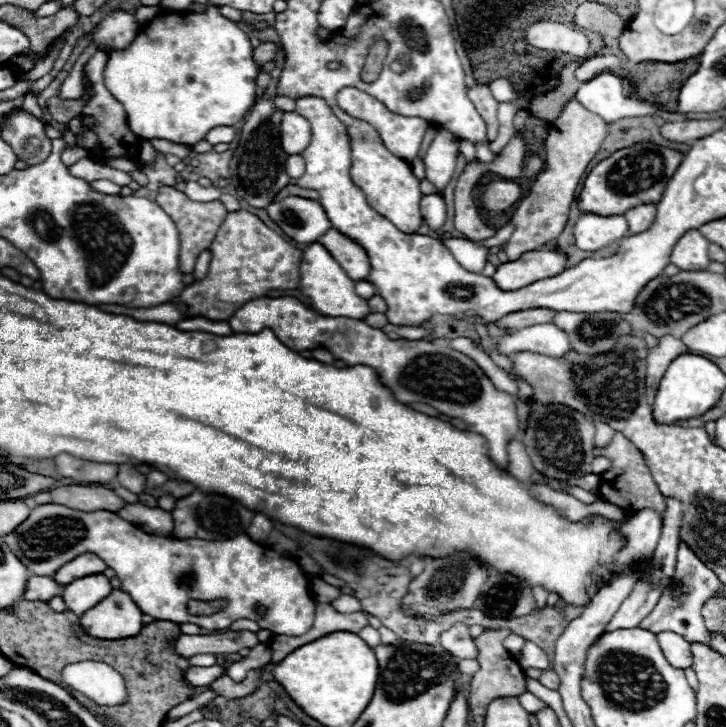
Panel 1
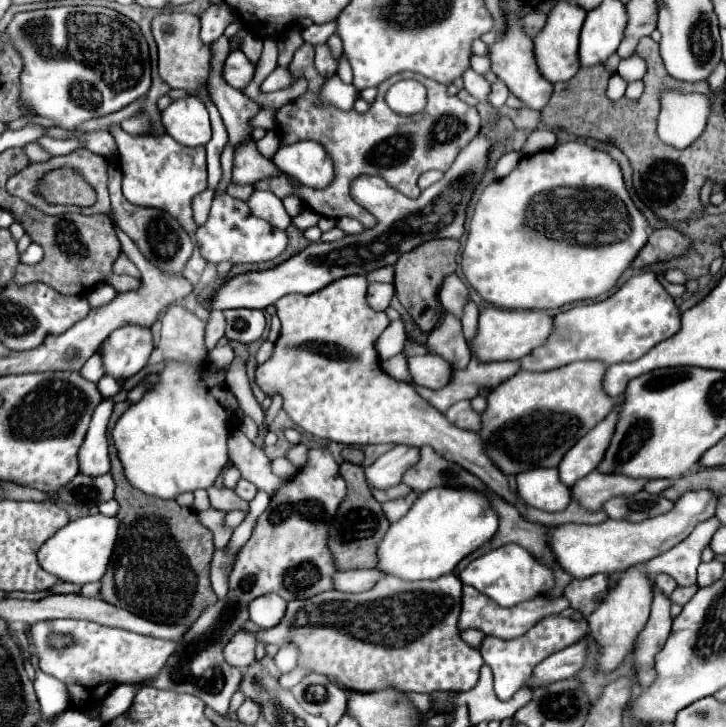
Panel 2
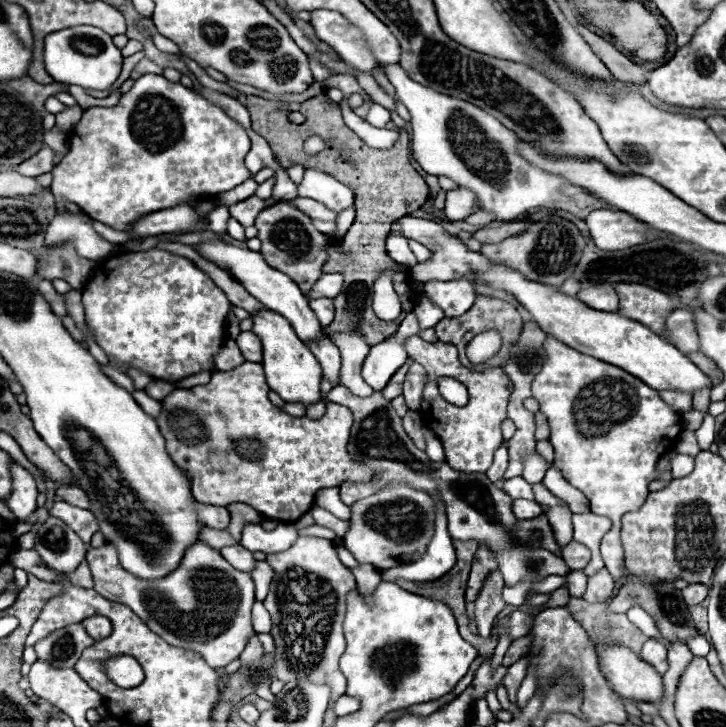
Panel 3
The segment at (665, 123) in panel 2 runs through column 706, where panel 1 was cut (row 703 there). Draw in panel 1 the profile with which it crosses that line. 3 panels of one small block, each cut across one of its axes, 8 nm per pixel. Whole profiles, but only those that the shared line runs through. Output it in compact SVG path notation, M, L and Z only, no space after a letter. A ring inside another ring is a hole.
M76 662L62 670L62 682L94 700L98 706L114 706L126 700L124 678L104 662Z

